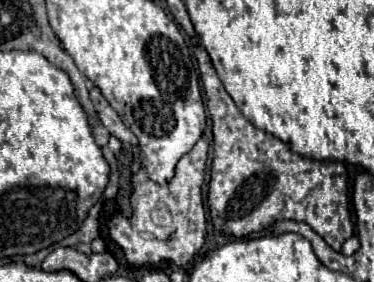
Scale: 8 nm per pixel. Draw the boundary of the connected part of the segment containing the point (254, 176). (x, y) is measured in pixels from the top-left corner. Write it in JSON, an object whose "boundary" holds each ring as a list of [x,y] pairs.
{"boundary":[[[203,44],[195,46],[195,58],[213,120],[213,164],[209,182],[209,210],[215,230],[245,238],[271,228],[279,220],[305,222],[335,252],[353,236],[349,210],[349,176],[339,160],[315,160],[291,150],[269,132],[255,128],[225,92]]]}

